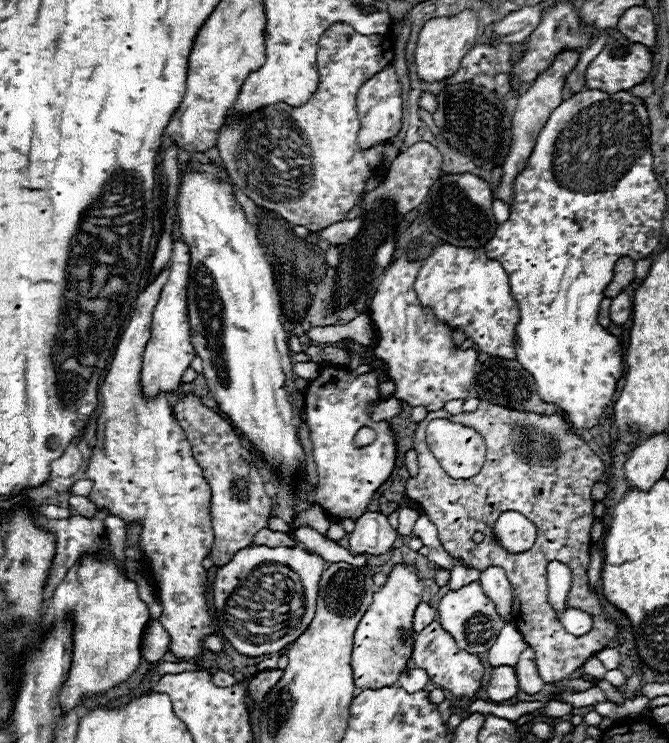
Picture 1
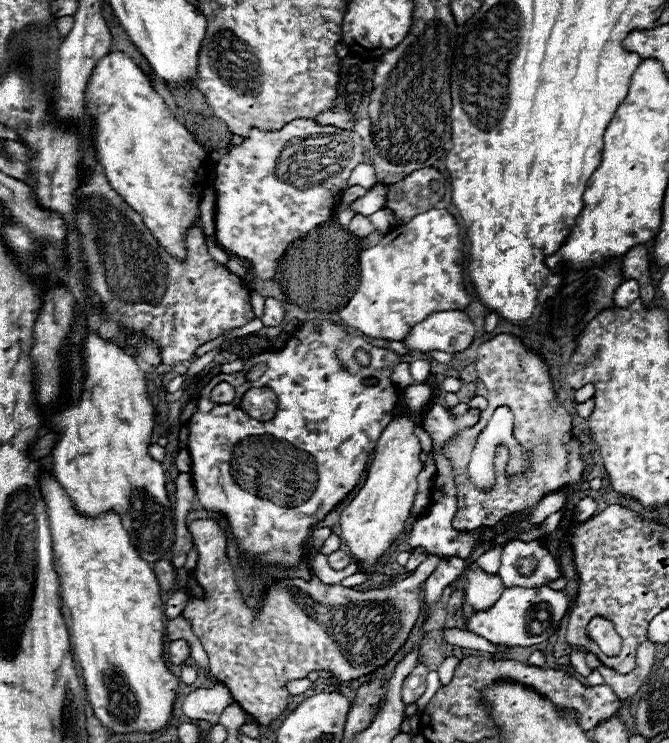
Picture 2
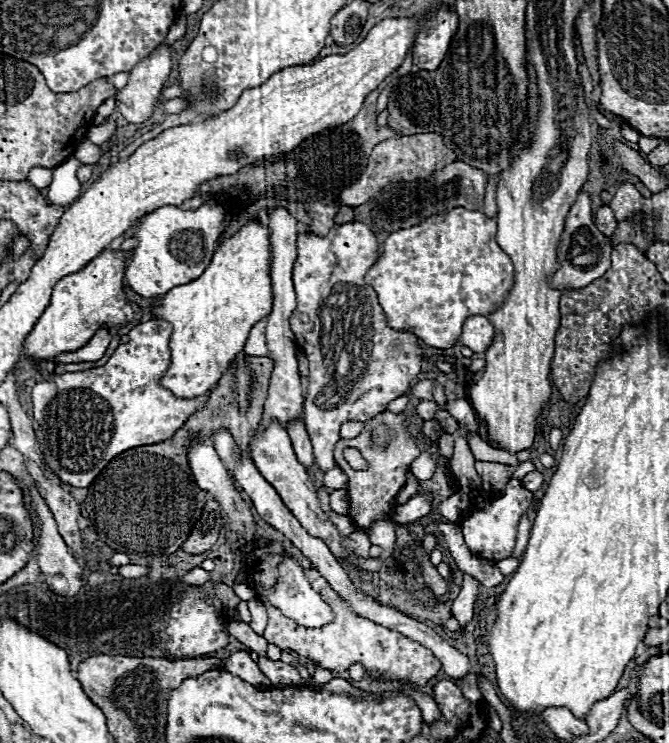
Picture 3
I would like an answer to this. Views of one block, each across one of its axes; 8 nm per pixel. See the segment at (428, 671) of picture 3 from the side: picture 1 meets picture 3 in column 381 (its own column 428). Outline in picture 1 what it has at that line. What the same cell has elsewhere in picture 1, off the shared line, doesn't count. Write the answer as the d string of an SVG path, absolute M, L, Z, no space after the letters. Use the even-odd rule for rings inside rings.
M436 620L432 624L428 624L422 632L416 634L412 660L418 668L424 668L428 672L430 682L442 686L444 690L450 690L460 700L470 700L482 686L484 674L486 674L486 668L480 662L480 658L476 654L468 654L468 652L460 650L456 646L454 638L446 630L442 630L442 626Z

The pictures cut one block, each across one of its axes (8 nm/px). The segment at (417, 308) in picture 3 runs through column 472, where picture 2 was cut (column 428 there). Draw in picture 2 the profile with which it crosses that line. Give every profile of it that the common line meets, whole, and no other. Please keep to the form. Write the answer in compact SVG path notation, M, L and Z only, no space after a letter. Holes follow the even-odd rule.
M428 210L418 214L406 224L390 230L380 244L364 250L360 254L360 284L352 300L340 310L340 318L348 328L356 328L370 338L382 340L402 340L412 326L422 322L432 312L444 310L464 310L470 304L466 284L464 284L464 252L462 236L456 218L448 210Z

